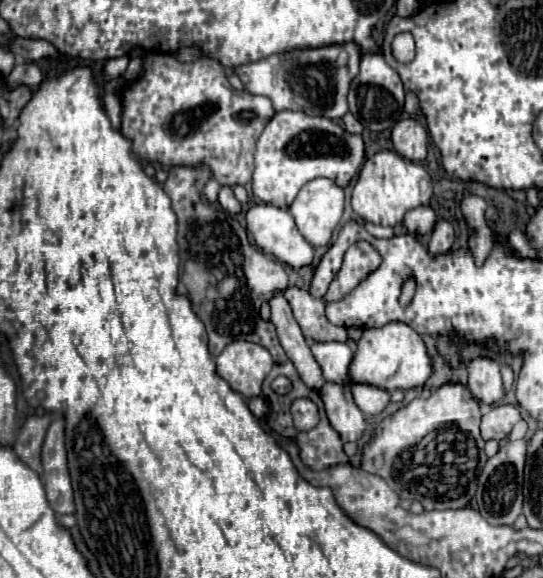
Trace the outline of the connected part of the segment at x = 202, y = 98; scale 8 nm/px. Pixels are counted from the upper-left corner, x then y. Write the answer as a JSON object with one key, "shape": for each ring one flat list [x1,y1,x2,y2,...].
{"shape":[[154,53,154,55,146,55,144,57,144,75,142,79,130,83,130,85,124,85,120,89,120,99,122,99,122,133,132,141,132,151,136,157,140,159,148,159,148,161,158,161,166,167,174,167,174,165,206,165,214,179,220,183,220,185,246,185,250,179,252,179,252,171,254,171,254,145,262,133,262,129,266,127,266,123,270,121,270,117,274,117,274,107,270,103,268,97,262,97,262,95,252,95,248,91,236,91,228,79,226,79,226,73,224,73,224,67,216,61,216,59,210,59,210,57,200,57,192,63,180,63,176,61,176,57,168,55,168,53]]}

